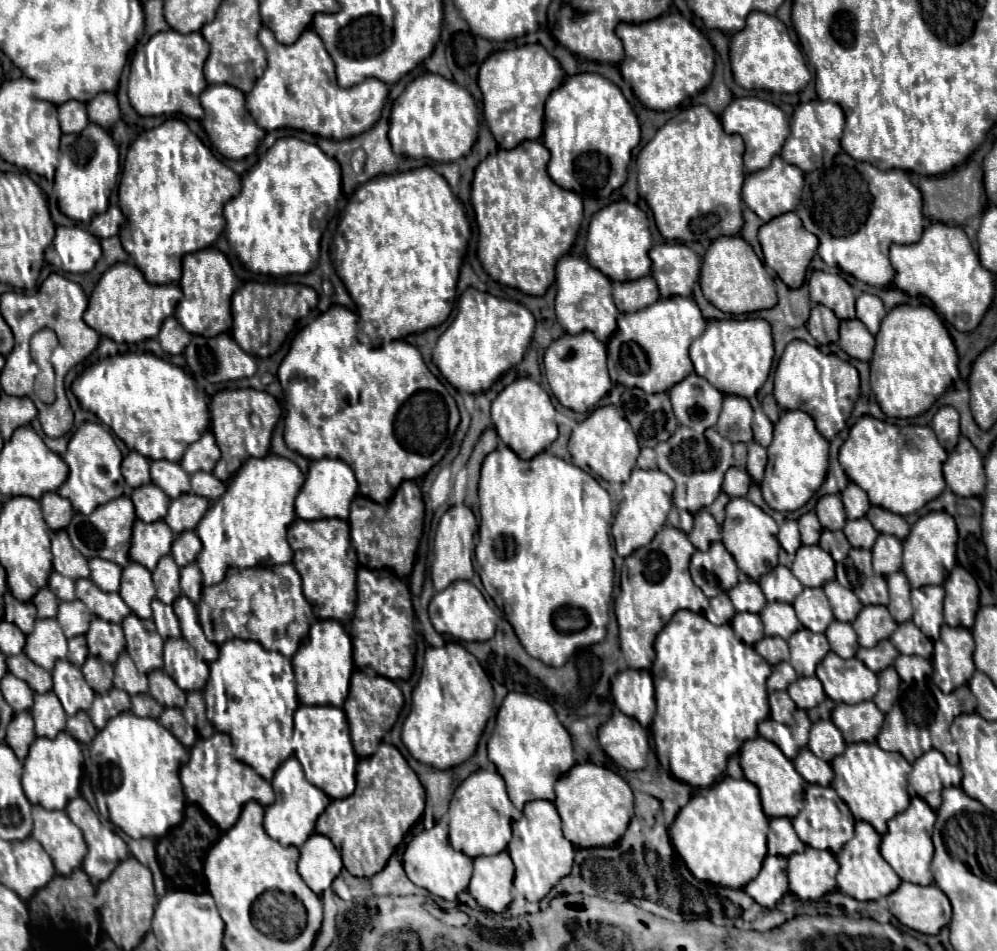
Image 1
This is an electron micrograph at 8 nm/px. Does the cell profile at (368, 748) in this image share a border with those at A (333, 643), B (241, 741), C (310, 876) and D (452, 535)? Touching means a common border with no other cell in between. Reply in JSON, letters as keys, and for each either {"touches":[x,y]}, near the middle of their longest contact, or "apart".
{"A":{"touches":[348,688]},"B":"apart","C":"apart","D":"apart"}

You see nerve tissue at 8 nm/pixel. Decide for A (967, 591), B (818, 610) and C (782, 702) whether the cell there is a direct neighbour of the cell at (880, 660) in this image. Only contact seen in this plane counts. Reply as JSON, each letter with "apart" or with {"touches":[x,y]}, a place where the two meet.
{"A":"apart","B":"apart","C":"apart"}

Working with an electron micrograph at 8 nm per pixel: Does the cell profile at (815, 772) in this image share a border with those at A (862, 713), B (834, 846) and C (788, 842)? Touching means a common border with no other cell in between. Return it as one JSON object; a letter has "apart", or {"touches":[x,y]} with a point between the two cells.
{"A":"apart","B":{"touches":[817,784]},"C":"apart"}

